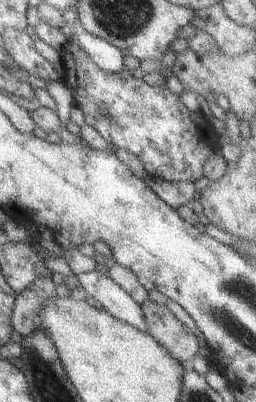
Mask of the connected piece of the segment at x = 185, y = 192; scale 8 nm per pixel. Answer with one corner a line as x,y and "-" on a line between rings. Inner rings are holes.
147,175
143,182
172,209
189,204
190,201
193,201
194,194
200,193
196,190
194,183
166,182
166,180
152,177
151,175

